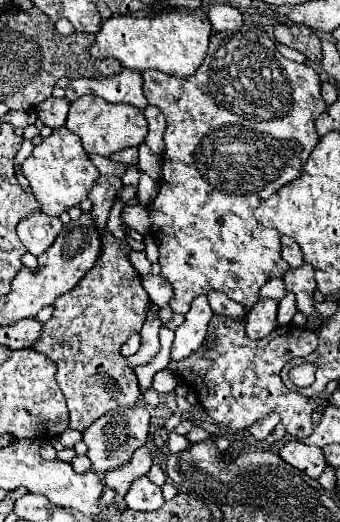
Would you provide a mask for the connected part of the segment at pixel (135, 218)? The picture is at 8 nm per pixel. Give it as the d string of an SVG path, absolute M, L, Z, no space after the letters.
M127 204L127 206L123 208L123 222L125 222L129 228L141 232L141 234L147 234L149 228L151 228L149 212L147 212L147 208L143 208L141 204L133 204L133 206Z

